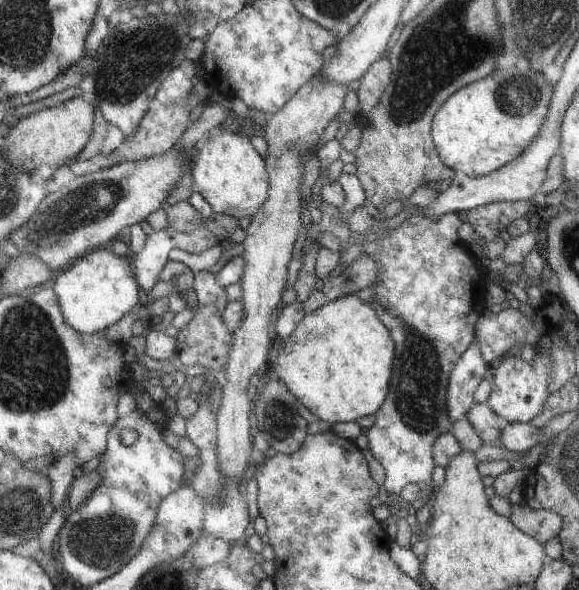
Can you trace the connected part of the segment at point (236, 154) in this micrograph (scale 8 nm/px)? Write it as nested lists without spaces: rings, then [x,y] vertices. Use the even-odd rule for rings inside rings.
[[[222,127],[212,131],[210,140],[202,145],[193,170],[195,192],[200,192],[212,204],[215,212],[235,216],[237,219],[254,216],[269,201],[272,189],[269,164],[256,150],[254,142],[245,134],[226,132]]]

